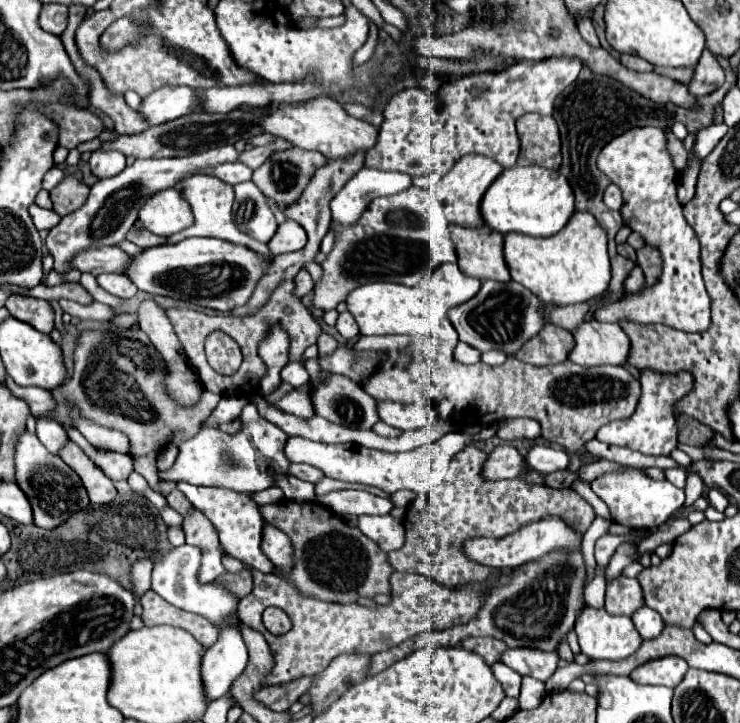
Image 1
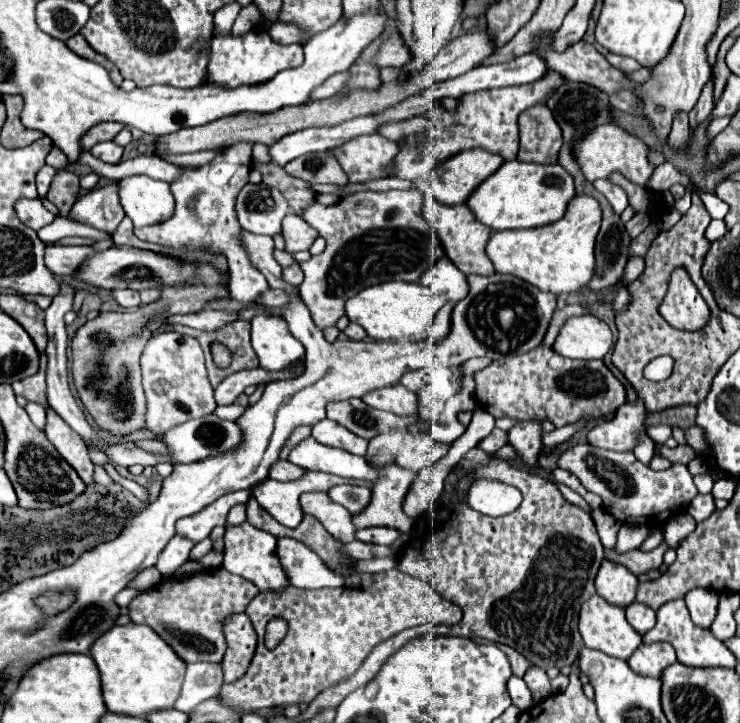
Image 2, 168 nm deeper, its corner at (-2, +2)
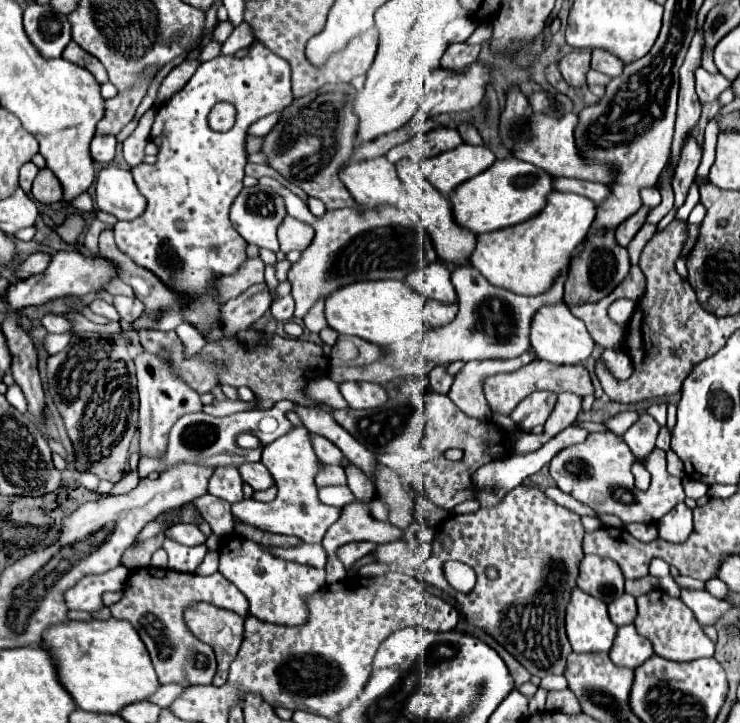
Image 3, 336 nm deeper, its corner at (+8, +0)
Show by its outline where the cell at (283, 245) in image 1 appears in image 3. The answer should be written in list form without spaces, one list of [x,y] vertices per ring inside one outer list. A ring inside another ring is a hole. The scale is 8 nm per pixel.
[[[286,216],[282,228],[278,228],[278,242],[284,254],[288,254],[290,250],[302,252],[312,242],[312,238],[314,238],[314,228],[292,216]]]

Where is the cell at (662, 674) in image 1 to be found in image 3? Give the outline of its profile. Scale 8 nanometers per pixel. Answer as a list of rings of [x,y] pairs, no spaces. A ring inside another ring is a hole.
[[[626,624],[618,628],[614,644],[610,648],[610,656],[614,664],[636,668],[638,664],[642,664],[642,660],[648,660],[652,654],[654,654],[652,644],[636,632],[634,624]]]

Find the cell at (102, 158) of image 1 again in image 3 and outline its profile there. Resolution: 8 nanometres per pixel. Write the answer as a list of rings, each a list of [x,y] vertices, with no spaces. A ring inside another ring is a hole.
[[[96,134],[90,144],[92,158],[102,164],[110,164],[116,150],[116,138],[112,134]]]

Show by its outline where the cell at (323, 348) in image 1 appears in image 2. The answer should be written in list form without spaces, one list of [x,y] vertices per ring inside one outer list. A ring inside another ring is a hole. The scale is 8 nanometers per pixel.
[[[410,188],[410,190],[386,190],[386,192],[356,192],[344,196],[334,206],[312,204],[304,212],[302,218],[310,226],[314,226],[318,234],[326,240],[326,250],[322,254],[312,256],[308,262],[300,264],[304,270],[304,282],[302,286],[298,286],[300,298],[308,306],[312,320],[320,330],[334,326],[336,320],[344,314],[344,302],[362,288],[388,280],[418,282],[430,266],[434,266],[440,258],[444,258],[444,248],[440,244],[440,238],[436,230],[428,226],[422,208],[424,208],[424,192],[420,192],[418,188]]]

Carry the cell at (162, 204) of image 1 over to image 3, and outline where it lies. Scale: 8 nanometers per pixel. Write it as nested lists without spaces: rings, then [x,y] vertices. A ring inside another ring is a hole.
[[[108,164],[98,174],[96,204],[98,210],[110,212],[118,220],[134,220],[146,208],[146,200],[140,196],[132,172],[114,164]]]

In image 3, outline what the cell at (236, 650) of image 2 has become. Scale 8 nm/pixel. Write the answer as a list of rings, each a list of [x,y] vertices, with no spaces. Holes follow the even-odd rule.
[[[196,602],[196,604],[190,604],[186,610],[184,610],[184,622],[188,626],[188,630],[202,642],[206,642],[208,646],[214,648],[214,654],[216,654],[216,660],[218,660],[218,672],[214,676],[214,686],[224,686],[228,682],[228,666],[230,662],[236,658],[238,650],[240,650],[240,644],[244,640],[244,618],[238,616],[236,612],[230,612],[230,610],[224,610],[224,608],[218,608],[214,604],[208,604],[208,602]]]

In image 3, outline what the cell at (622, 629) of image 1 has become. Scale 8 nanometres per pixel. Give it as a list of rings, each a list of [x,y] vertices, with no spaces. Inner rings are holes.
[[[572,588],[566,606],[566,634],[574,652],[608,652],[616,626],[608,618],[606,604],[580,588]]]

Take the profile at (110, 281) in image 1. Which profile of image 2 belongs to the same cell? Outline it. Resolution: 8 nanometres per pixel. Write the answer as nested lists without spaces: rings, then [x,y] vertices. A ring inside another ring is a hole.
[[[112,290],[110,294],[124,308],[140,306],[140,292],[136,292],[136,290]]]

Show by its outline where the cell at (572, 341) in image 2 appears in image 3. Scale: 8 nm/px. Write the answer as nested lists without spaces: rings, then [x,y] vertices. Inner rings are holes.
[[[550,304],[550,306],[542,306],[532,318],[530,348],[534,350],[536,358],[552,364],[580,364],[592,354],[594,342],[590,340],[590,334],[586,332],[582,320],[572,316],[566,304]]]

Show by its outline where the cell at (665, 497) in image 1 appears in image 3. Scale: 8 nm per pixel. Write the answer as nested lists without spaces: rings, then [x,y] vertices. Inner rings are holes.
[[[592,432],[588,434],[584,442],[564,448],[552,458],[550,476],[554,478],[556,486],[562,492],[570,494],[582,504],[588,504],[596,512],[616,514],[622,520],[622,524],[658,522],[678,502],[684,502],[686,494],[682,488],[682,478],[670,476],[666,472],[666,452],[660,448],[654,448],[642,460],[644,468],[652,474],[650,488],[644,492],[634,486],[634,474],[632,474],[634,462],[636,462],[636,456],[630,452],[622,436],[616,436],[614,432]]]

